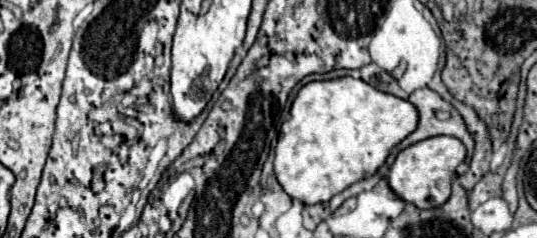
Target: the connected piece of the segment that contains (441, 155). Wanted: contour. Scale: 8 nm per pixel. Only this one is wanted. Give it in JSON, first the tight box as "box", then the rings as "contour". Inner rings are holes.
{"box":[387,137,467,209],"contour":[[[431,137],[429,141],[419,141],[403,151],[399,151],[391,173],[387,177],[389,187],[407,203],[413,203],[419,209],[435,209],[441,207],[451,195],[451,181],[455,177],[455,169],[465,161],[467,149],[457,141],[457,137]]]}

